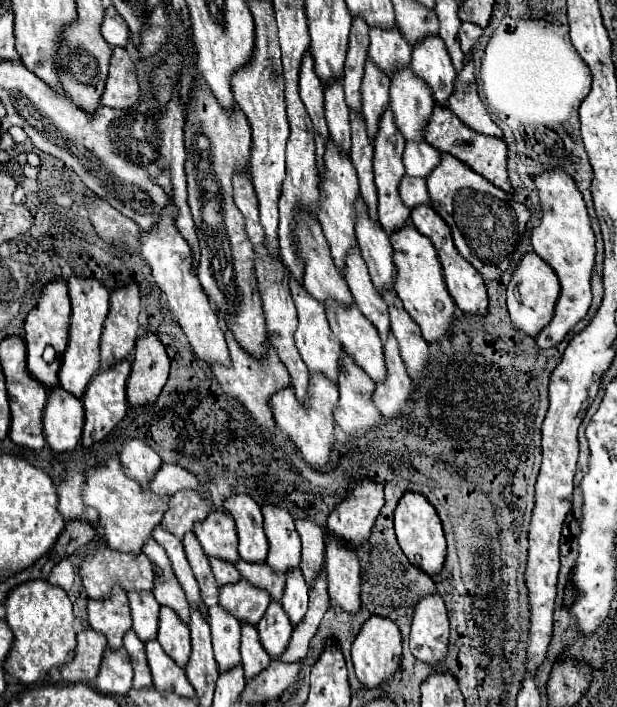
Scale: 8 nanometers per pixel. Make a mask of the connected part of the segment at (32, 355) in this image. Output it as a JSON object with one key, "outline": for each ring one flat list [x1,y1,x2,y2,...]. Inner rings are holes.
{"outline":[[54,278,54,280,50,280,42,288,38,304,28,314,26,324,24,324,24,330,26,330,26,348,28,348,28,358,26,358,28,360,28,370,46,388,58,386,58,368,62,364,62,354,64,354,66,342,68,342,68,322,70,322,70,298,68,298,66,280,64,278],[48,344,56,350,56,358,52,362,46,362,42,358,42,352,44,352,44,348]]}

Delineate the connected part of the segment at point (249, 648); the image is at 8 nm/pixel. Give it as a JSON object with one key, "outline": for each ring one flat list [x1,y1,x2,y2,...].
{"outline":[[240,624,242,626,242,644,240,644,240,654,242,654,242,666,246,680,254,678,258,672,268,668,270,656,262,648,258,630,252,624]]}

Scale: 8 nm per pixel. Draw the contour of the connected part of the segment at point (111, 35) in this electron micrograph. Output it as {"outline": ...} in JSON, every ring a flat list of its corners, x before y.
{"outline":[[114,6,106,8,106,16,104,16,100,32,106,38,106,42,112,44,112,48,128,44,128,26,122,20,122,16,116,12]]}

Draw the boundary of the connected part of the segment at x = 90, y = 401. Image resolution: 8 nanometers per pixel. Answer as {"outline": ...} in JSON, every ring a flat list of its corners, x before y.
{"outline":[[124,360,124,362,118,362,114,364,114,368,106,368,102,372,98,372,84,396,82,396,82,404,84,404,84,414,86,414,86,420,84,420,84,432,82,432,82,444,88,448,92,446,96,440,102,440,104,436,108,436,108,432,124,418,126,414,126,380,128,380,128,374,130,374,130,362]]}

